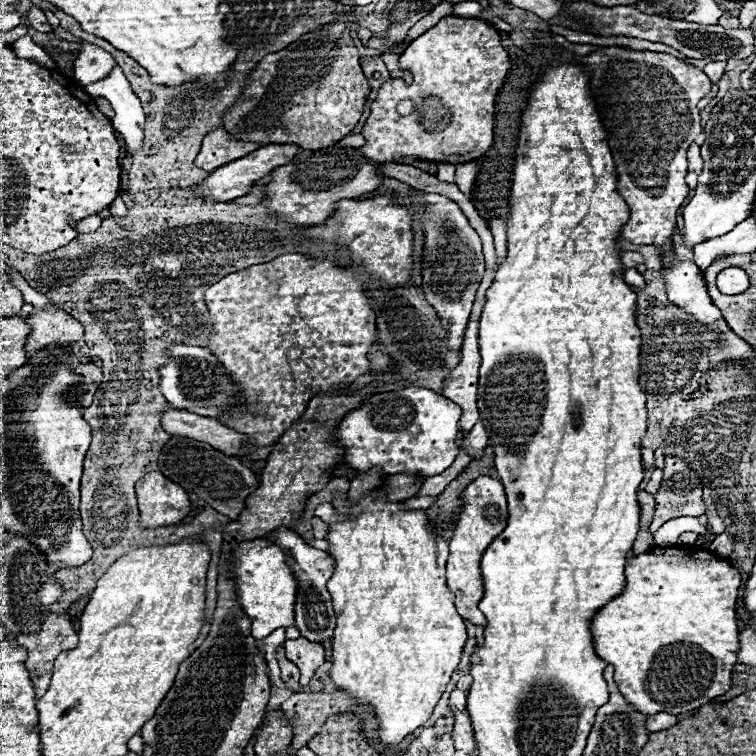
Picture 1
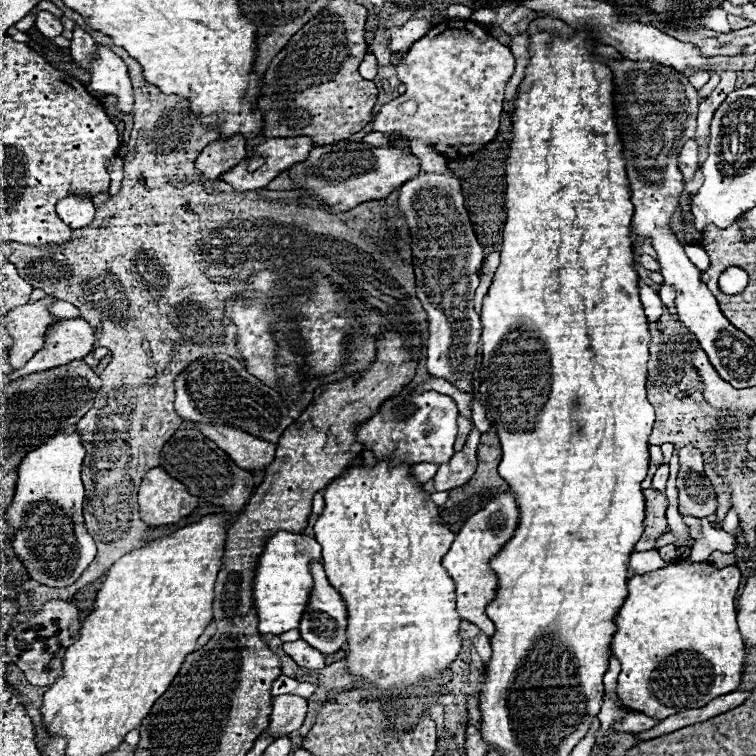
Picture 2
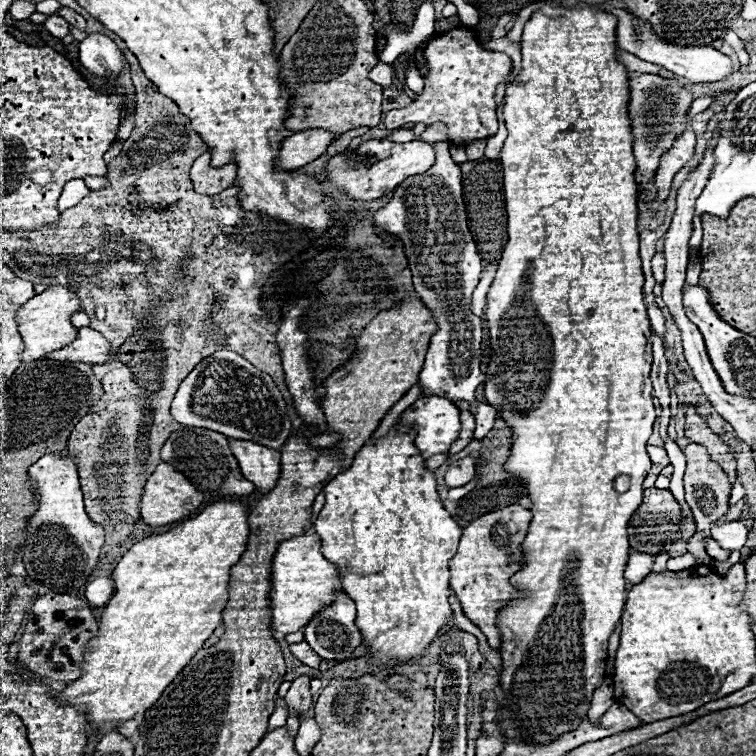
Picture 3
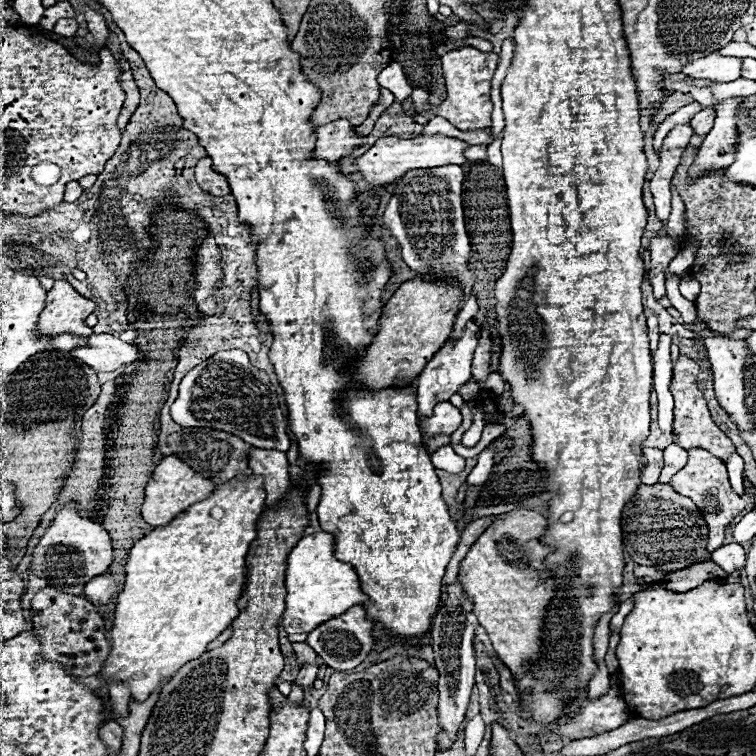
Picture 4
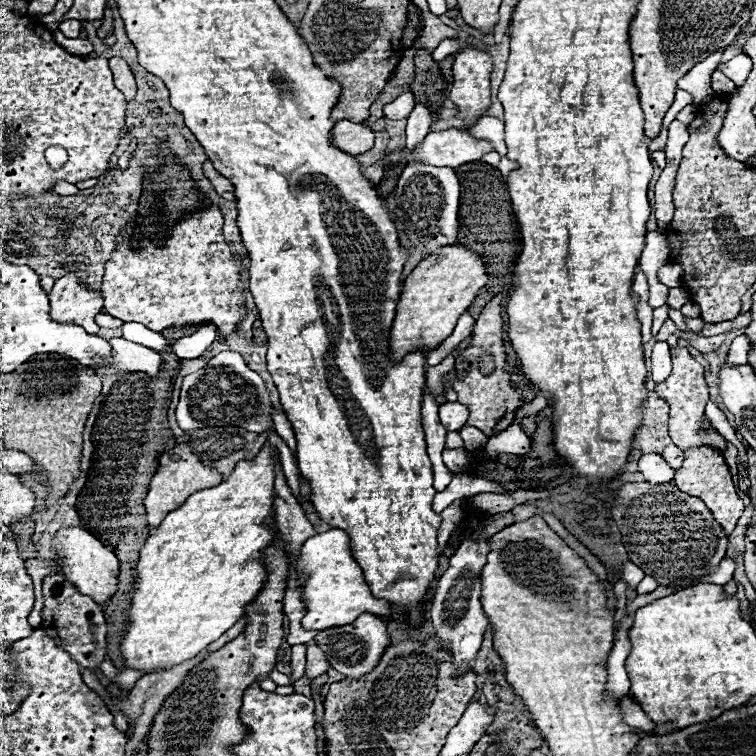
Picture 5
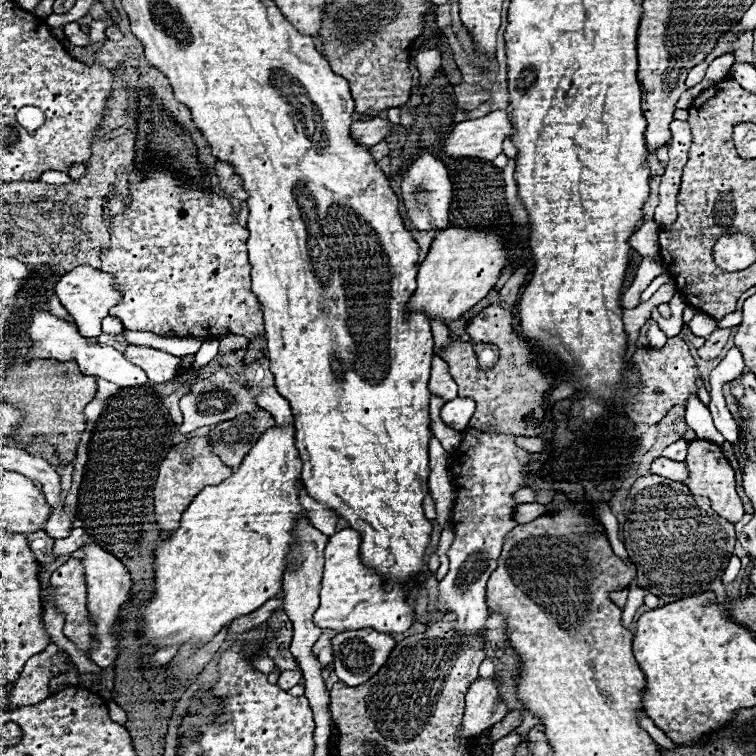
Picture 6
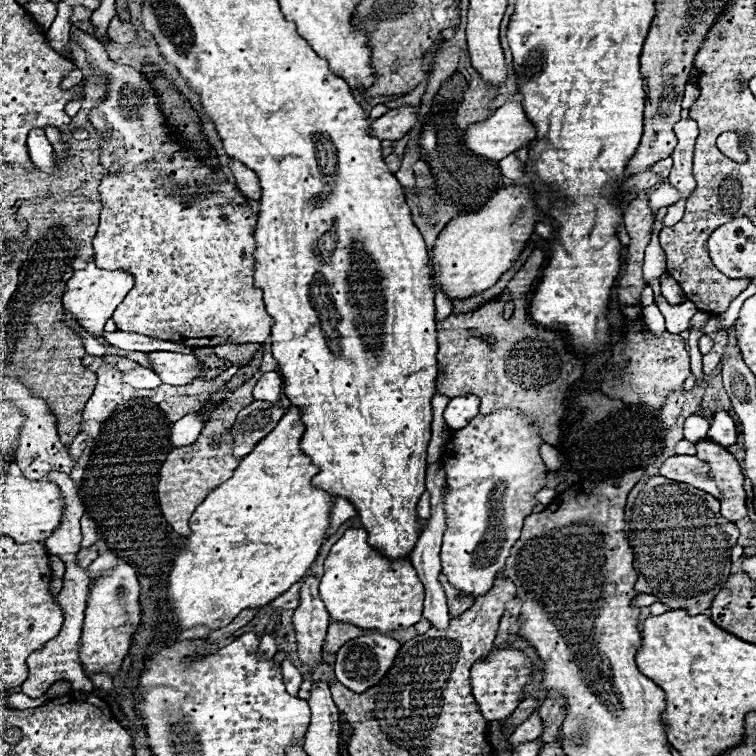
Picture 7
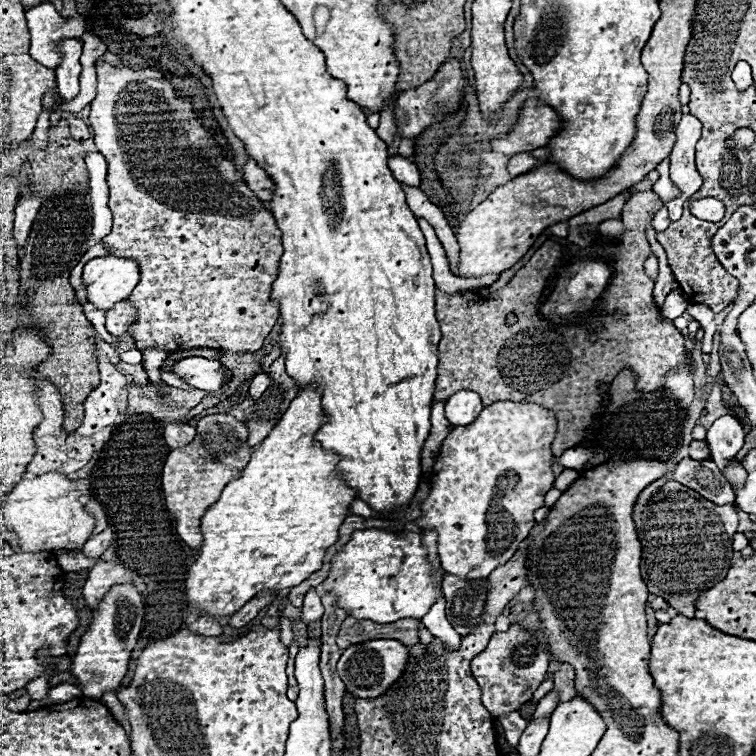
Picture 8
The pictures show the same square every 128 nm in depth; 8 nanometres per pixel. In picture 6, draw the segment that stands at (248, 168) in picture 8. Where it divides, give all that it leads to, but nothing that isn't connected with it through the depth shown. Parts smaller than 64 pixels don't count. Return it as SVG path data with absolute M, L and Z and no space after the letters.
M218 162L216 164L216 172L220 176L220 186L222 186L224 192L228 192L232 198L238 198L238 200L246 200L248 198L248 194L242 188L240 176L236 174L234 166L228 166L228 162Z

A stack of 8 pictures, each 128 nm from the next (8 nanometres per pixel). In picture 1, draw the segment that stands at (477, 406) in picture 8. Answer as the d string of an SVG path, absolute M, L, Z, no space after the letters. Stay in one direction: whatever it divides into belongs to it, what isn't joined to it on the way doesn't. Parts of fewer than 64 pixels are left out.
M410 386L396 392L374 394L366 404L344 416L344 420L336 428L336 436L338 436L338 444L346 446L344 464L348 464L354 470L370 470L374 466L380 466L386 474L408 472L418 476L434 476L434 474L442 474L458 454L458 446L454 444L460 428L458 418L460 418L460 406L456 402L432 390Z

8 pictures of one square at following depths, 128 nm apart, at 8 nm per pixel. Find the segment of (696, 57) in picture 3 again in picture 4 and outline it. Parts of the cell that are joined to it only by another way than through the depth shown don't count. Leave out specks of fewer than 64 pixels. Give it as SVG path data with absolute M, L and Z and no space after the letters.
M712 52L706 58L698 58L698 60L688 62L682 72L692 78L732 82L732 80L742 78L742 60L732 58L732 56L720 56L720 54Z

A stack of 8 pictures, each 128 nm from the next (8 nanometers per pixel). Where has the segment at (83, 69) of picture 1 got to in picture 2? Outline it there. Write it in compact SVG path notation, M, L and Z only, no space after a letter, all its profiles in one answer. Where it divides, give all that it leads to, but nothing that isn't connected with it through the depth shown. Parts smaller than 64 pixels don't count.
M74 26L72 56L74 56L74 62L76 62L80 68L88 70L88 66L90 66L90 58L92 58L92 56L88 56L88 54L92 54L94 46L96 46L96 42L90 38L90 34L88 34L86 30L82 30L80 26Z

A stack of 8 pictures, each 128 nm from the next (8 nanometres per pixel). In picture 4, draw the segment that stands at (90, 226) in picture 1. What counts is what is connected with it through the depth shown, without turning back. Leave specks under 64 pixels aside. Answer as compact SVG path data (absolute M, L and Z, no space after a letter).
M68 182L64 190L64 202L76 202L82 196L82 188L78 182Z

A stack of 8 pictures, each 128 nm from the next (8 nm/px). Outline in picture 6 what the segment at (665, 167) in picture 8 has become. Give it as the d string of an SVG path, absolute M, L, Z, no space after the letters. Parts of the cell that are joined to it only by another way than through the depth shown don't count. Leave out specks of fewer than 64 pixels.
M648 220L642 224L642 228L638 232L632 234L632 238L628 240L630 246L642 254L642 256L652 256L652 258L658 258L658 230L660 226L654 222L654 220Z

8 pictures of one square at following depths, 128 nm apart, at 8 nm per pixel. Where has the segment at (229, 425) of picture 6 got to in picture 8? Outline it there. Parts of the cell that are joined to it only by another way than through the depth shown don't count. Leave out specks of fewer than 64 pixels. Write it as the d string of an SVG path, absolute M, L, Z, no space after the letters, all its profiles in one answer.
M276 360L270 370L272 388L268 388L256 402L246 410L246 420L250 428L248 444L256 446L260 444L272 426L282 418L284 410L290 406L290 402L298 396L298 382L290 378L284 370L284 360Z

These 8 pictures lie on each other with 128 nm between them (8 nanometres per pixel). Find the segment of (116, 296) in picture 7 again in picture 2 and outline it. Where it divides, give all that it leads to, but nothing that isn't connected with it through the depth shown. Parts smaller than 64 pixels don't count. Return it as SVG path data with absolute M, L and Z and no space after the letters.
M44 296L36 302L16 306L2 318L2 328L12 334L14 346L10 350L10 366L22 368L36 350L44 348L44 334L56 320L50 314L50 304L56 302L52 296Z

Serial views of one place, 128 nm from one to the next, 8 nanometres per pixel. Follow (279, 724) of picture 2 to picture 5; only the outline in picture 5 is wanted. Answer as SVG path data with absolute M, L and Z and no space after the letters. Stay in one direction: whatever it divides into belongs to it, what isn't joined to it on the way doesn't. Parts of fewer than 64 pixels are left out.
M316 642L308 644L308 662L306 662L306 678L316 678L324 672L328 672L330 662L326 660L324 652L320 650L320 646L316 646Z

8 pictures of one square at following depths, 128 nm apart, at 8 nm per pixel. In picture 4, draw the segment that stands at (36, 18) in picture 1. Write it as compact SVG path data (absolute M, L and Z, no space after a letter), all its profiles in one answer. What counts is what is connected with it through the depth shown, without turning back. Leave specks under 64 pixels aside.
M62 18L62 20L58 20L56 26L54 26L54 34L64 36L64 38L72 38L72 36L76 34L76 30L78 30L76 18Z

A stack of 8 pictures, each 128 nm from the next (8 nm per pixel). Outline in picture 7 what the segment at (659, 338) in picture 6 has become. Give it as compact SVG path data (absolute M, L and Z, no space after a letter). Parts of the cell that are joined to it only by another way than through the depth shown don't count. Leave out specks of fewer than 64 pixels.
M650 304L650 306L644 308L644 322L646 322L648 330L654 332L654 334L658 334L658 336L660 336L662 332L666 332L664 316L662 316L662 312L660 312L654 304Z

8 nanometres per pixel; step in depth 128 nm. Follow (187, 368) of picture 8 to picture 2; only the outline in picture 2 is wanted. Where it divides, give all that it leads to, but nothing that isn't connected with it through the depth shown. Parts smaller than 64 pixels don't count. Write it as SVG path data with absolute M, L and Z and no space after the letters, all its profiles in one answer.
M74 318L74 320L58 320L46 334L46 346L42 352L36 352L34 358L20 370L14 370L8 380L42 372L48 368L64 366L72 360L86 358L96 344L94 330L88 326L86 320Z

